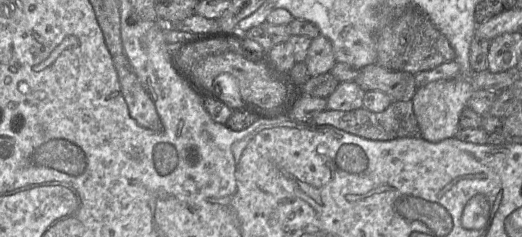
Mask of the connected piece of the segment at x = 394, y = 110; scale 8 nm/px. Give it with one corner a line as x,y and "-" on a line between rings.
412,100
393,101
382,112
371,112
364,107
350,111
327,109
314,117
311,122
316,125
333,126
369,140
388,141
398,138
415,138
421,136
420,128
413,111

